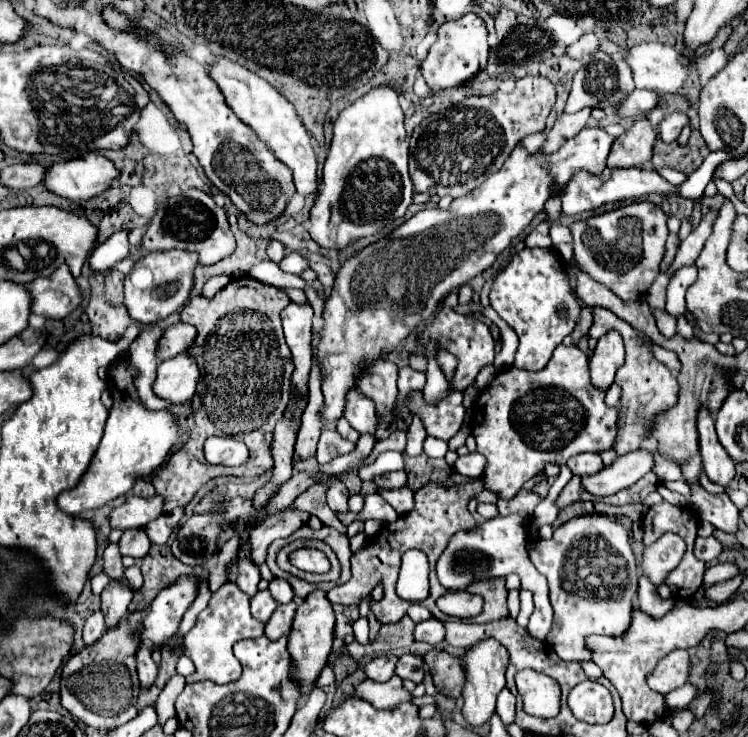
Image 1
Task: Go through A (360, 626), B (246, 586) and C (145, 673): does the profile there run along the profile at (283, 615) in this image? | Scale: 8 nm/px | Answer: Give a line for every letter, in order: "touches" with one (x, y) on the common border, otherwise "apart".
A: apart
B: apart
C: apart

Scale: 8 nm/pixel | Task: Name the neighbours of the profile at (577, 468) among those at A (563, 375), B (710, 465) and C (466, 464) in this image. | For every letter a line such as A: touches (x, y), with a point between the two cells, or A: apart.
A: touches (580, 453)
B: apart
C: apart

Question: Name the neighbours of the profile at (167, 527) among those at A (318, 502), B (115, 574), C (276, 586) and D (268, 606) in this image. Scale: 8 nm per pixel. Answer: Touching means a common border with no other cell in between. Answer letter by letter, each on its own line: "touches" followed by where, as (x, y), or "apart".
A: apart
B: apart
C: apart
D: apart

